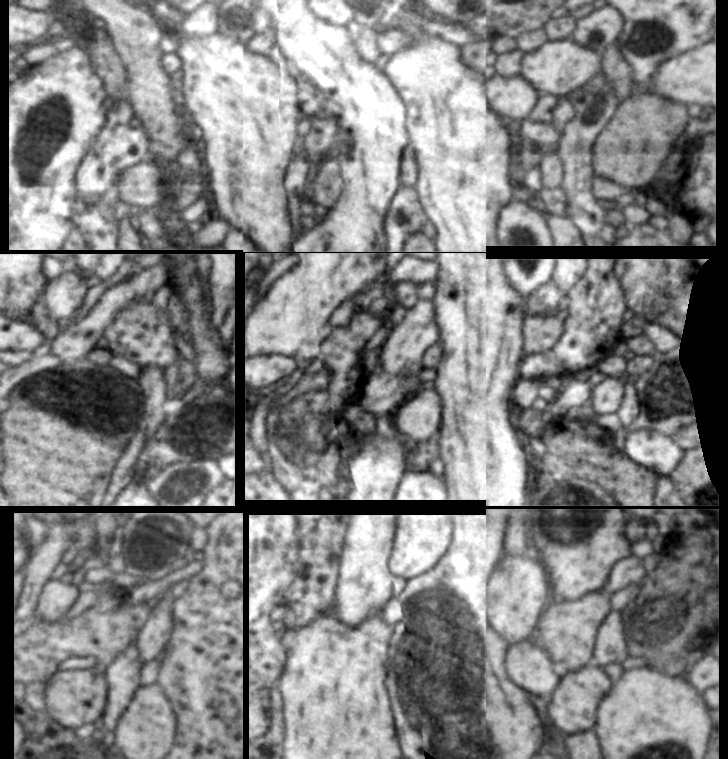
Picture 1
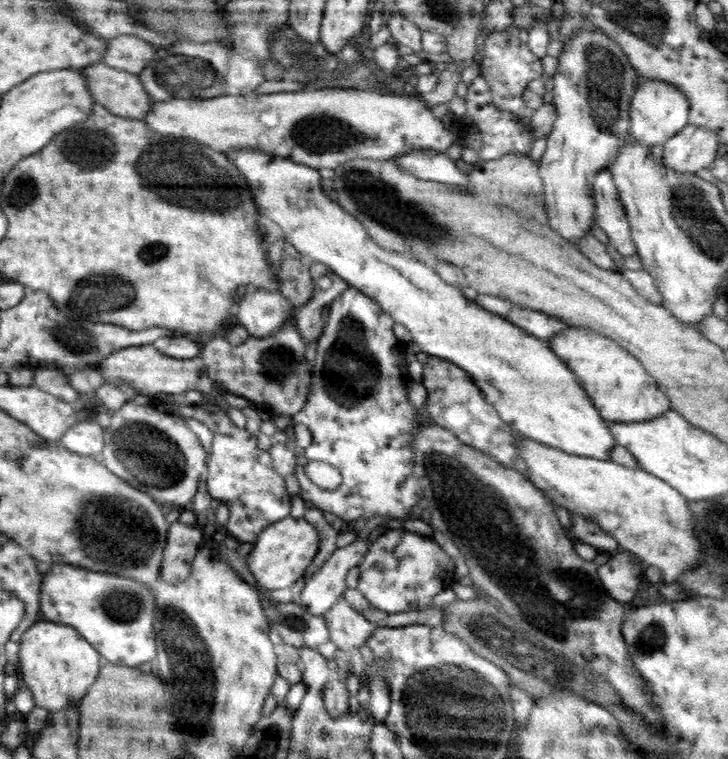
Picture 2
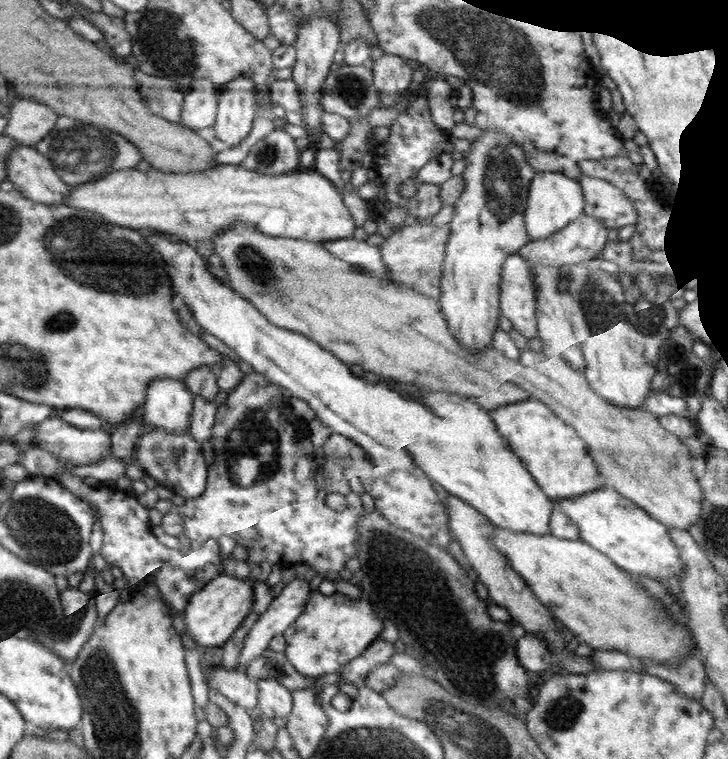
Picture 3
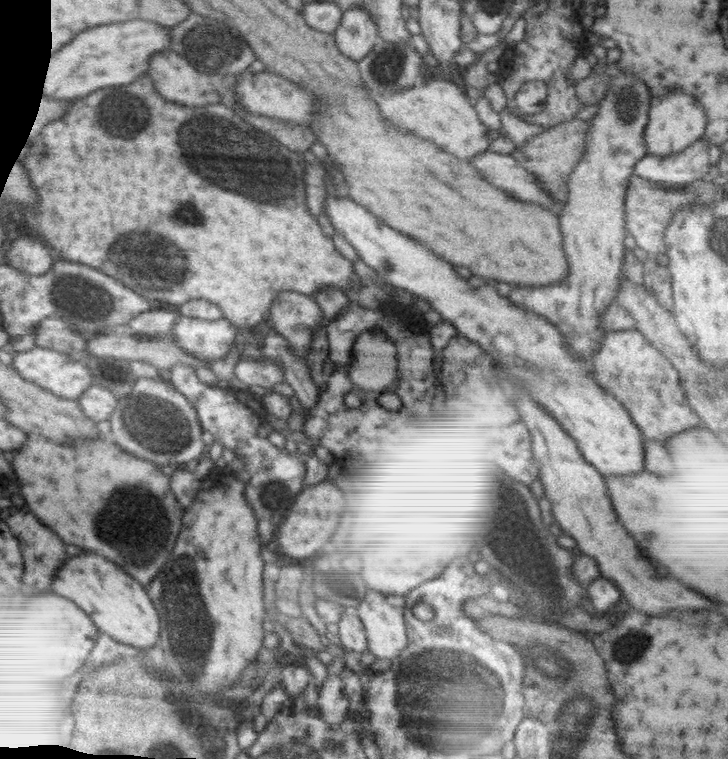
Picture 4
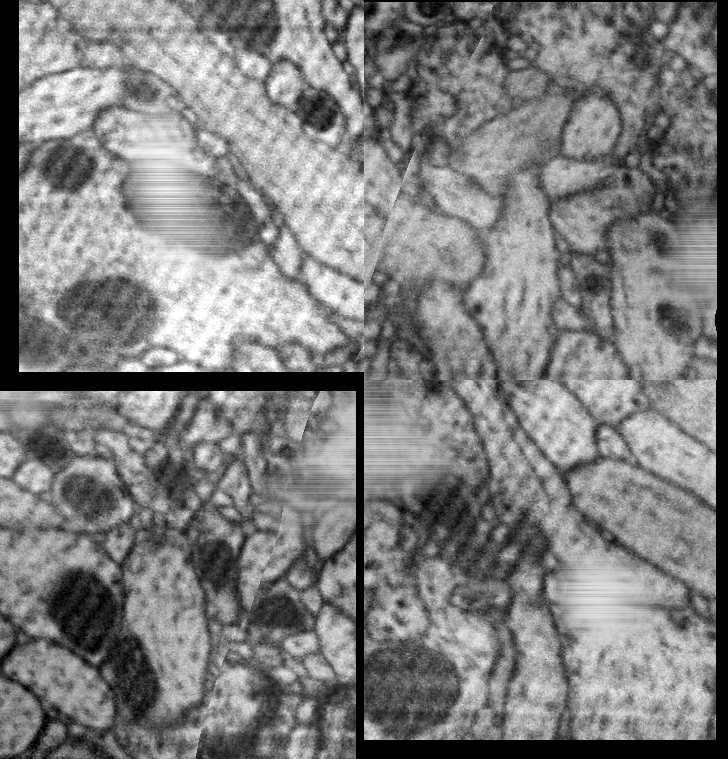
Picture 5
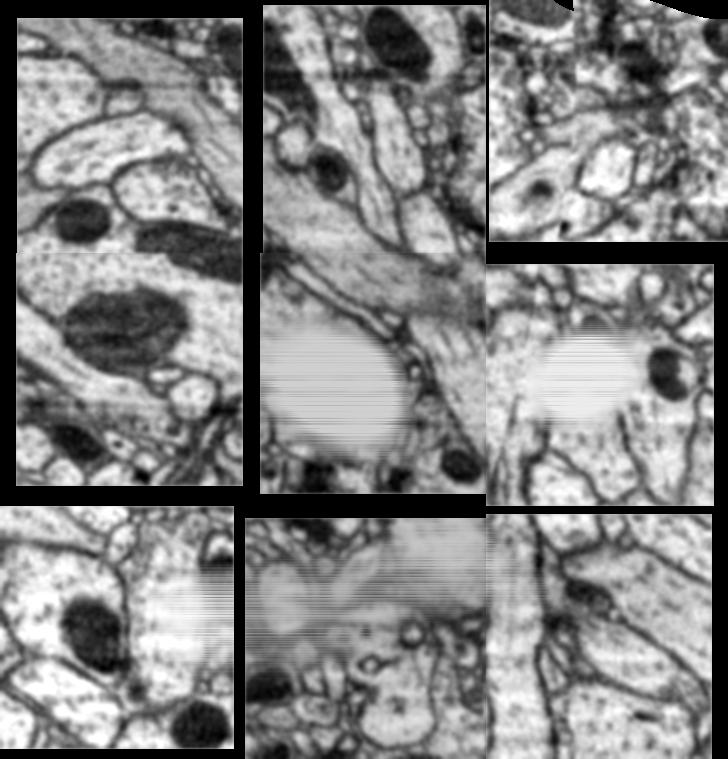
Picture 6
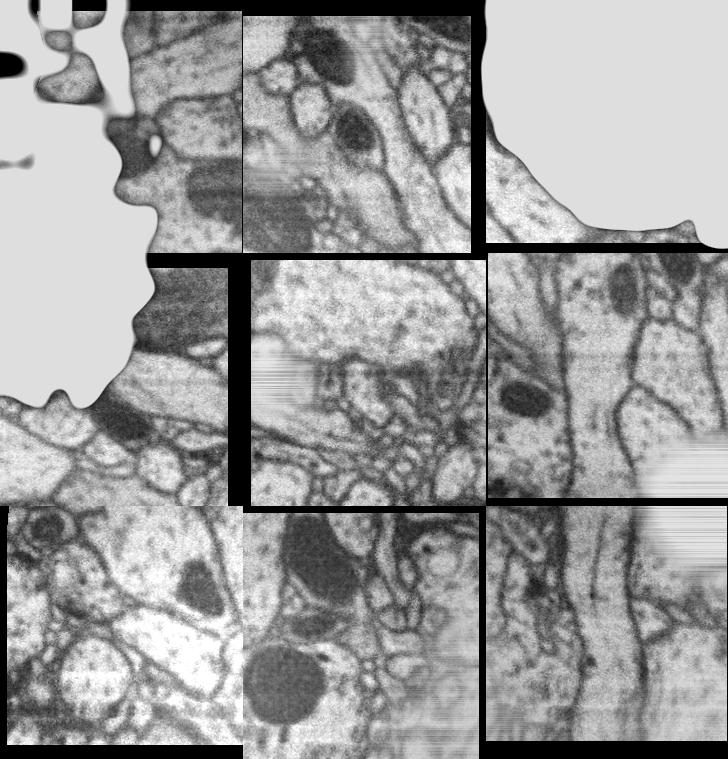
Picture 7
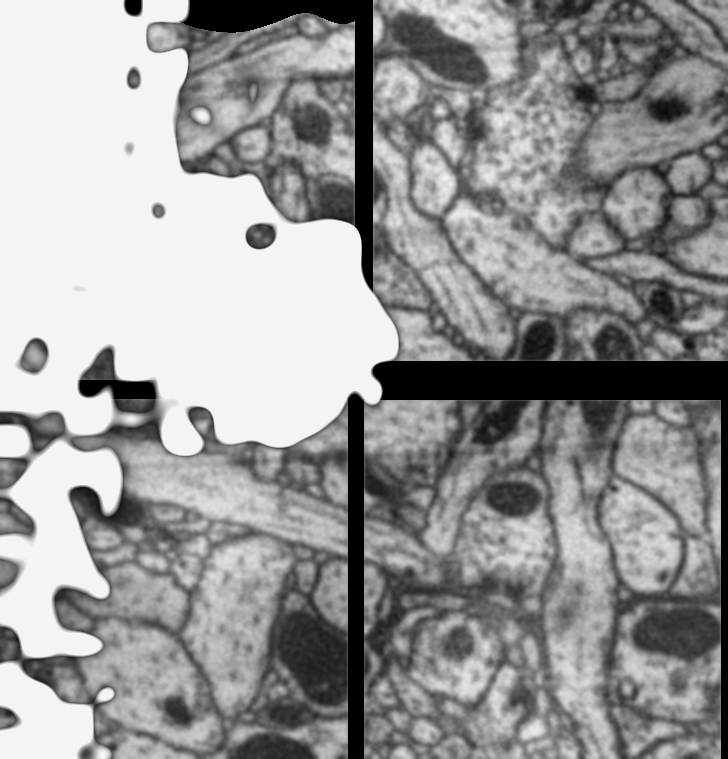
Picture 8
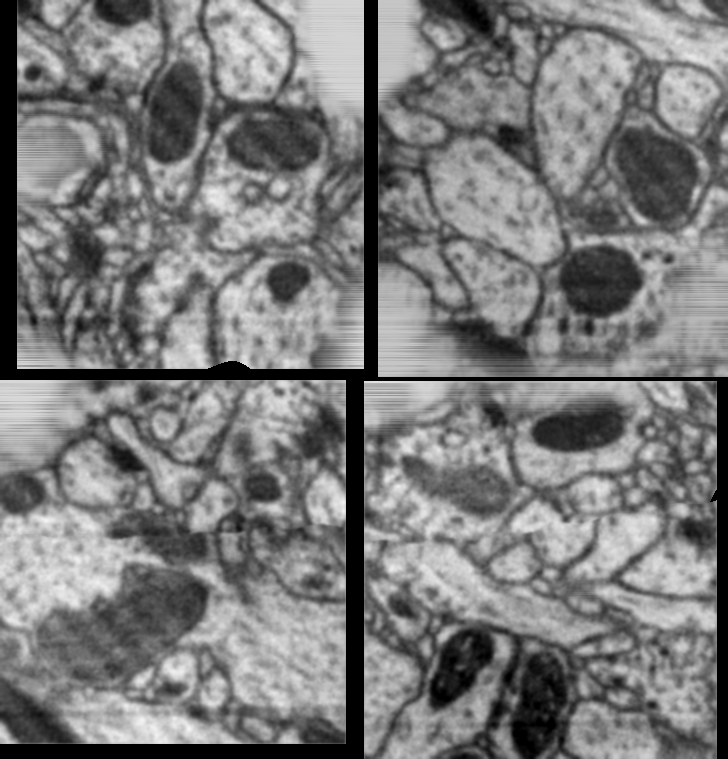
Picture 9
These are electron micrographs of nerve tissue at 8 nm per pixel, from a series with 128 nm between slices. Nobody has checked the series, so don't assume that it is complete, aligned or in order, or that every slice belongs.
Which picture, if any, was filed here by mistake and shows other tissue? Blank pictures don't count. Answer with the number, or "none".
1

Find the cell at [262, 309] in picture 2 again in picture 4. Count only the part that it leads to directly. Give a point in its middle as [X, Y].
[294, 316]

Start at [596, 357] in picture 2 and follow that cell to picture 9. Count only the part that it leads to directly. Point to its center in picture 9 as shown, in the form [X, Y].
[622, 746]

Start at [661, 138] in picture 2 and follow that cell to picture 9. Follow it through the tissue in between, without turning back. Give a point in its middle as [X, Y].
[564, 532]

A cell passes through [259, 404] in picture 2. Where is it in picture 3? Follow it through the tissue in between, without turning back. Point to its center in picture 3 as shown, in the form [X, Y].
[176, 460]

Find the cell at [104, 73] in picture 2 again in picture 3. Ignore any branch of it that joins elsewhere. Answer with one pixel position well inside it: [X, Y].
[31, 172]

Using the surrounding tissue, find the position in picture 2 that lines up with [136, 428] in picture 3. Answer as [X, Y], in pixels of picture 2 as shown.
[240, 352]

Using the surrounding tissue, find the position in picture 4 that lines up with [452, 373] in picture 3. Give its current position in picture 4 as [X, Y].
[571, 283]

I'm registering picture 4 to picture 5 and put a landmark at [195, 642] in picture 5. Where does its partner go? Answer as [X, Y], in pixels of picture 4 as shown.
[251, 578]

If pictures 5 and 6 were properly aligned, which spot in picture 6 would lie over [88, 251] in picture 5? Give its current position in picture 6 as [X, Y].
[94, 269]

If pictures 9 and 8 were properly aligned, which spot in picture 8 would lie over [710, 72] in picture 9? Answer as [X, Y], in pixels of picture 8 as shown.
[381, 564]

